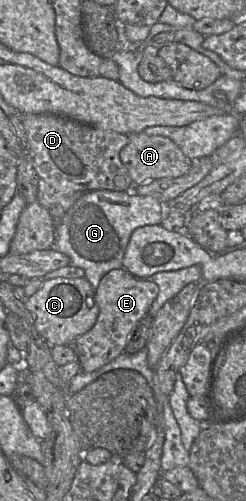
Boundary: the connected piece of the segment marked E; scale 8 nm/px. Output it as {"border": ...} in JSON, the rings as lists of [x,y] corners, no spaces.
{"border":[[[124,268],[113,269],[102,277],[95,289],[95,300],[99,307],[97,321],[72,344],[81,370],[88,373],[98,371],[125,353],[130,333],[149,312],[158,292],[159,287],[155,282],[137,278]]]}

